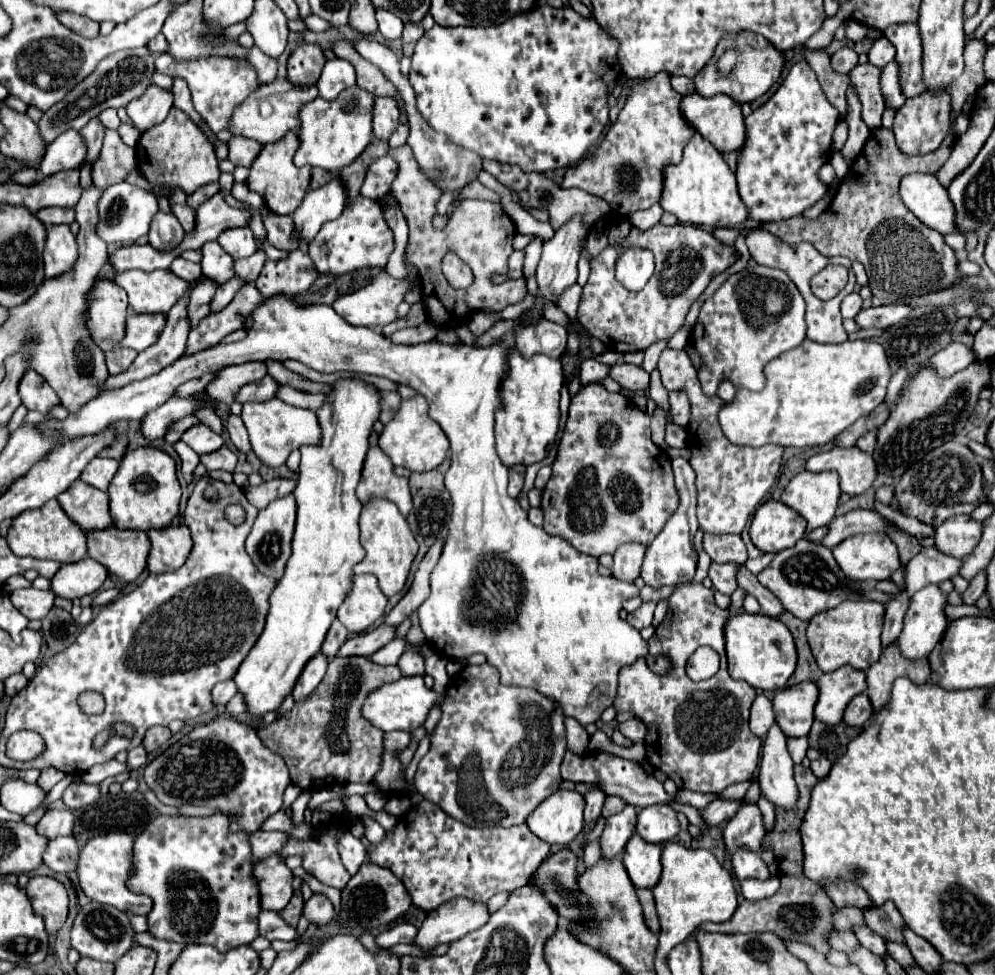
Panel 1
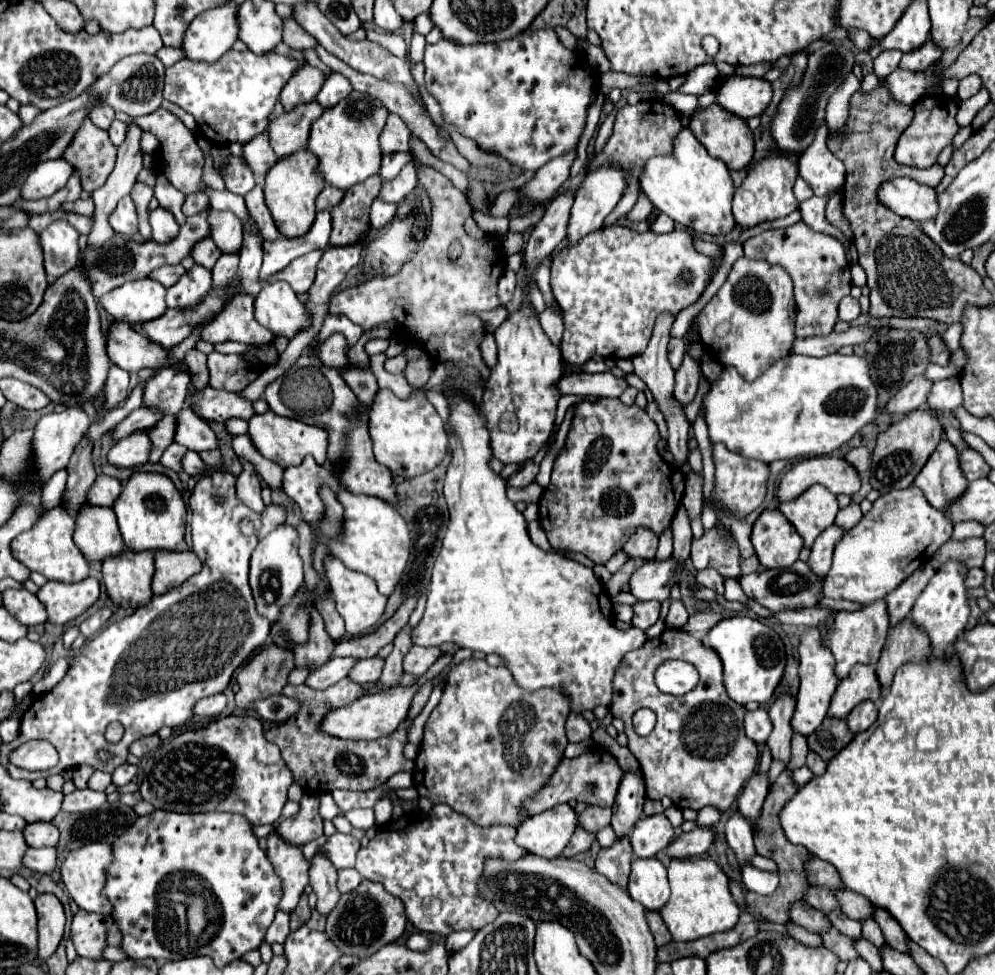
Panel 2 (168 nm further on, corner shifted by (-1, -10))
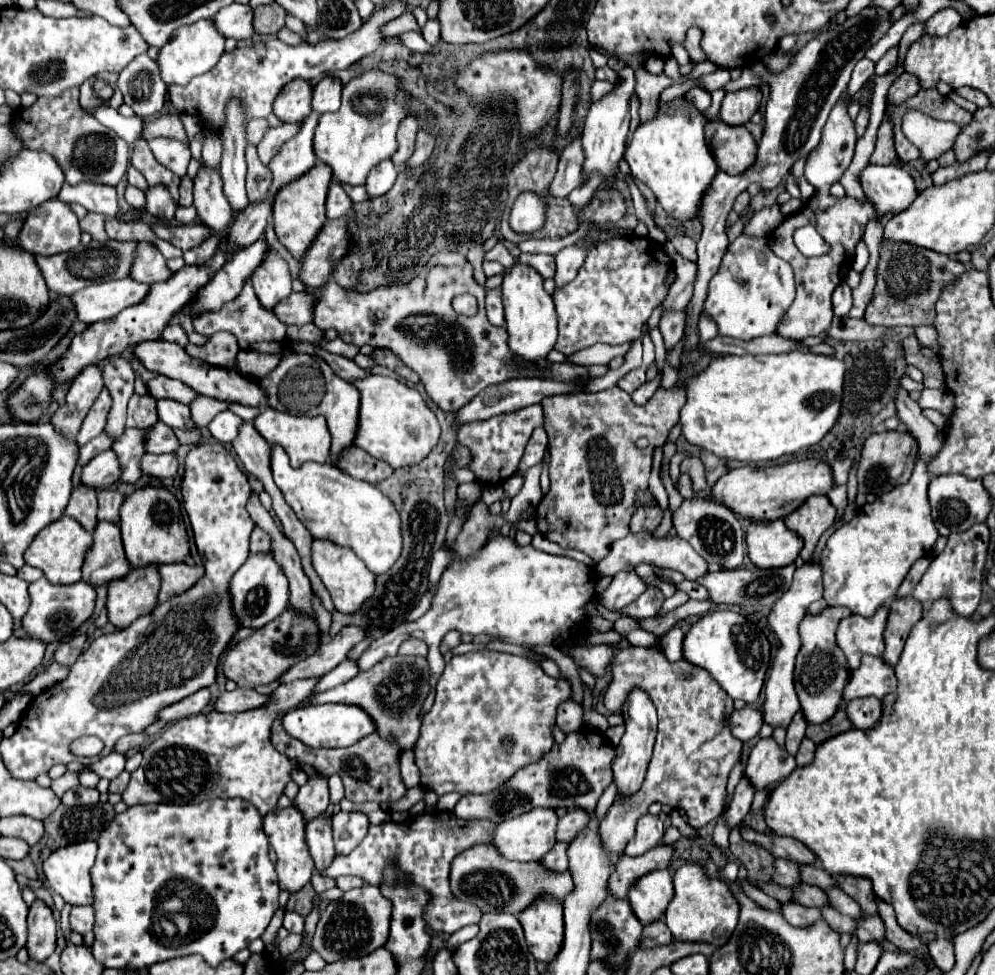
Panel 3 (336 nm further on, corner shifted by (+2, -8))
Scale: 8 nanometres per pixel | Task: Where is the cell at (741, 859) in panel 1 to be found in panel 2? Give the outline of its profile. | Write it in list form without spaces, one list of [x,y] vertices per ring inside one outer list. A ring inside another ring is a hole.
[[[736,813],[728,819],[726,823],[726,841],[730,845],[730,849],[734,851],[738,865],[750,865],[750,857],[756,855],[756,849],[752,847],[752,827]]]

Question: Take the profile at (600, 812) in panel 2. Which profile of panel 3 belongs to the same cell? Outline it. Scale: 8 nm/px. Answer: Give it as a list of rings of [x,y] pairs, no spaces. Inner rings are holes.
[[[571,809],[557,823],[557,841],[571,841],[585,825],[589,823],[589,815],[583,809]]]

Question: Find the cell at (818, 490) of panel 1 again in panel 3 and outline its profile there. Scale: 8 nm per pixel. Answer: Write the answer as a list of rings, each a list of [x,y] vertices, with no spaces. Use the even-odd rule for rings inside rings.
[[[825,495],[809,497],[809,501],[805,501],[799,509],[795,509],[789,517],[785,517],[785,525],[805,541],[805,547],[801,551],[801,557],[805,561],[811,559],[811,553],[819,537],[833,525],[833,521],[835,521],[835,507]]]

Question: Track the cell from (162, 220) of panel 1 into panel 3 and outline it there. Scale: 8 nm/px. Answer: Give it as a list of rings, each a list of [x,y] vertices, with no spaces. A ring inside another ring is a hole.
[[[149,185],[149,189],[145,191],[145,209],[147,213],[151,213],[155,219],[161,221],[171,221],[175,217],[175,209],[177,203],[173,201],[167,185]]]

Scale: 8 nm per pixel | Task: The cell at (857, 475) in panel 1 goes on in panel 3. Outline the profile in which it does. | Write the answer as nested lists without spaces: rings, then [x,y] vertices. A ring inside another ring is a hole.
[[[817,459],[791,461],[785,465],[769,465],[769,467],[739,467],[725,473],[711,489],[709,497],[733,513],[741,517],[755,517],[755,521],[775,521],[783,519],[801,503],[805,503],[811,495],[825,495],[833,487],[831,467]]]

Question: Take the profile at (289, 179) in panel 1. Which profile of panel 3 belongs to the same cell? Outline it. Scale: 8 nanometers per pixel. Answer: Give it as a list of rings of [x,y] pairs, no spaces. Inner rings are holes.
[[[317,163],[309,173],[305,173],[305,177],[299,177],[297,181],[289,183],[275,197],[273,223],[275,223],[277,239],[289,249],[289,253],[297,261],[301,261],[305,257],[305,253],[309,251],[317,233],[321,231],[323,223],[327,221],[327,217],[325,217],[325,197],[327,197],[331,177],[333,177],[333,171],[329,169],[329,165]]]

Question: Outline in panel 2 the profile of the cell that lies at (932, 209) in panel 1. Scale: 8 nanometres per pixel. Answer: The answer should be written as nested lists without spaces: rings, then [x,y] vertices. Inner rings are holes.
[[[896,177],[884,183],[880,187],[880,201],[888,205],[894,213],[916,223],[924,219],[934,219],[938,211],[936,189],[908,177]]]

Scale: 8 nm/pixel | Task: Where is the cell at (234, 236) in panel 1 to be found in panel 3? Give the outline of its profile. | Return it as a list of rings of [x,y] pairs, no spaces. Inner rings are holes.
[[[207,165],[199,169],[195,177],[193,197],[193,205],[199,211],[201,223],[217,233],[223,233],[231,223],[231,205],[221,189],[219,169],[211,169]]]

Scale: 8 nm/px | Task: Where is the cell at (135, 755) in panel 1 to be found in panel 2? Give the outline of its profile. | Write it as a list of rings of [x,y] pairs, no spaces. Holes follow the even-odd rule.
[[[124,763],[124,765],[120,765],[120,767],[112,773],[112,783],[114,783],[114,785],[118,785],[118,787],[122,787],[122,785],[126,785],[126,783],[130,783],[130,781],[134,779],[136,771],[138,771],[138,767],[136,767],[136,765]]]

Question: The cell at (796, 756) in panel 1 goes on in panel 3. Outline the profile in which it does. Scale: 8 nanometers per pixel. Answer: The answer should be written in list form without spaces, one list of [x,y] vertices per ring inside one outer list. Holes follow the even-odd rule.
[[[799,711],[799,713],[793,717],[793,721],[789,723],[789,727],[787,727],[785,749],[787,749],[791,755],[797,753],[799,743],[801,743],[801,739],[805,737],[805,729],[807,729],[807,721],[805,721],[805,717],[803,717],[803,711]]]

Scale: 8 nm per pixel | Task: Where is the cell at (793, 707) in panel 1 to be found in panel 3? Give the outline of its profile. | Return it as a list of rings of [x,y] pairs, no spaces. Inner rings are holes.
[[[827,607],[817,615],[805,615],[799,633],[801,633],[801,651],[797,655],[795,663],[795,691],[801,701],[801,709],[805,713],[805,719],[809,723],[825,723],[835,715],[843,701],[843,689],[849,681],[849,667],[845,661],[845,655],[837,647],[835,641],[835,629],[843,617],[853,615],[845,607]]]

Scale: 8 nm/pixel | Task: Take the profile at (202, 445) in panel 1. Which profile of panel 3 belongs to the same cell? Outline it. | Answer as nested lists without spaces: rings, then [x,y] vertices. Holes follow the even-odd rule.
[[[157,399],[157,415],[159,415],[159,421],[169,425],[171,429],[191,429],[191,427],[195,427],[191,413],[189,413],[189,407],[181,405],[179,401]]]

